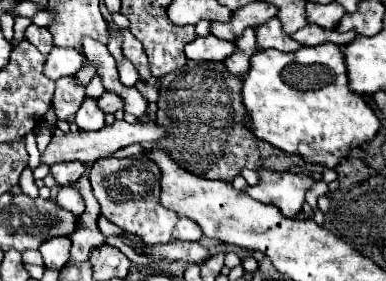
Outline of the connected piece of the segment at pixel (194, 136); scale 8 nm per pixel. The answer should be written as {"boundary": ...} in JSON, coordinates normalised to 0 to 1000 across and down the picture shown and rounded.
{"boundary":[[[484,221],[469,249],[422,270],[412,306],[412,356],[407,356],[407,441],[427,463],[427,491],[402,505],[402,527],[433,534],[433,548],[484,612],[547,633],[547,641],[583,641],[604,648],[604,633],[630,605],[712,605],[738,612],[754,591],[785,591],[790,577],[764,548],[738,548],[718,534],[718,520],[697,520],[697,505],[676,505],[645,448],[635,448],[635,370],[624,363],[624,278],[593,263],[578,221]]]}

